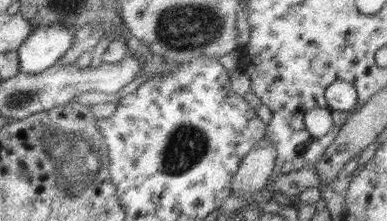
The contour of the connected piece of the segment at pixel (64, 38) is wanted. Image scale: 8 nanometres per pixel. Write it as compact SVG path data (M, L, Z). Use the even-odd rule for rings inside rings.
M49 25L31 30L16 49L19 73L32 75L53 68L71 48L75 31L65 25Z

